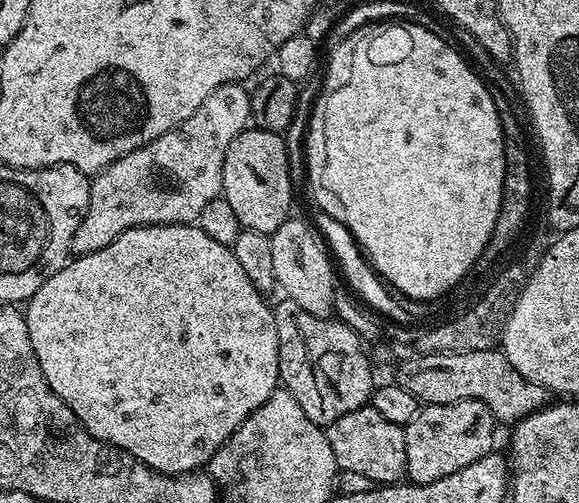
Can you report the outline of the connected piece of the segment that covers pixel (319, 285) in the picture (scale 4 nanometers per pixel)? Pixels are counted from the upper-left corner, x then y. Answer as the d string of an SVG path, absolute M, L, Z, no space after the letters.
M289 218L282 222L282 226L278 226L276 232L271 233L271 238L274 246L274 274L279 291L284 291L283 295L287 299L298 302L298 306L302 306L302 310L306 310L315 316L327 317L332 312L332 298L338 291L338 285L332 281L334 268L330 263L330 253L320 233L309 221L307 224L304 220Z

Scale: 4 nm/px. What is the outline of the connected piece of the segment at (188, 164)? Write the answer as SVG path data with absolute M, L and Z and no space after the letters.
M243 83L223 84L186 118L174 130L154 138L154 142L146 142L146 146L138 146L138 150L130 150L130 154L122 154L110 166L91 177L90 206L86 210L86 218L74 230L72 252L76 256L85 256L94 250L102 250L102 246L110 246L118 234L126 234L131 228L154 226L155 224L190 224L199 221L206 202L210 202L222 192L222 162L226 162L226 150L230 150L230 142L238 138L238 134L249 127L252 120L252 97Z

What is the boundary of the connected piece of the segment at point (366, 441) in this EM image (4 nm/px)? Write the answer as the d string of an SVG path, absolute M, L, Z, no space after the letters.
M370 406L350 410L350 414L342 414L342 418L327 425L326 431L330 450L334 450L336 466L340 472L354 470L354 474L362 474L378 486L395 484L405 479L406 438L404 429L401 425L382 418L378 410Z

